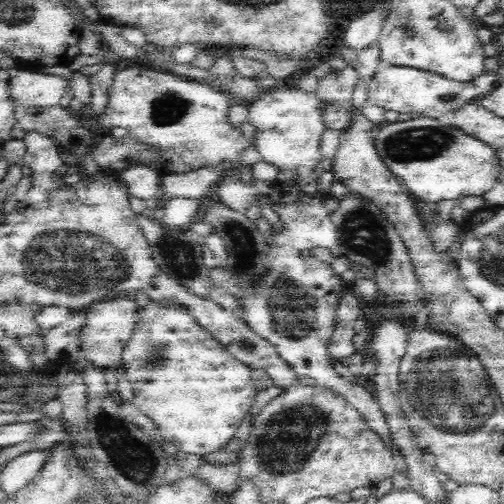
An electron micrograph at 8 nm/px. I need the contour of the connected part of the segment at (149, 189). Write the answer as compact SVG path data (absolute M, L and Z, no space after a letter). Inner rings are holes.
M130 166L121 173L126 190L140 200L153 200L162 192L161 177L151 166Z

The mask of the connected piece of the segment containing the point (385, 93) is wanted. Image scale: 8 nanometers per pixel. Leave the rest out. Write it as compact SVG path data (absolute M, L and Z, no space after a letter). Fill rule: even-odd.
M382 65L368 84L368 103L382 107L385 111L392 110L392 114L410 114L412 119L420 116L437 119L453 113L463 104L491 94L498 82L495 72L486 69L472 82L456 82L416 67Z

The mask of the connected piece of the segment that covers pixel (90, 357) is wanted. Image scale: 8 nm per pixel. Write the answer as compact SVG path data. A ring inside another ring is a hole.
M118 296L106 301L92 304L85 309L86 324L80 335L80 348L77 356L77 364L94 364L96 366L111 368L115 372L117 364L121 361L121 354L129 341L133 330L137 325L137 304L133 296Z

